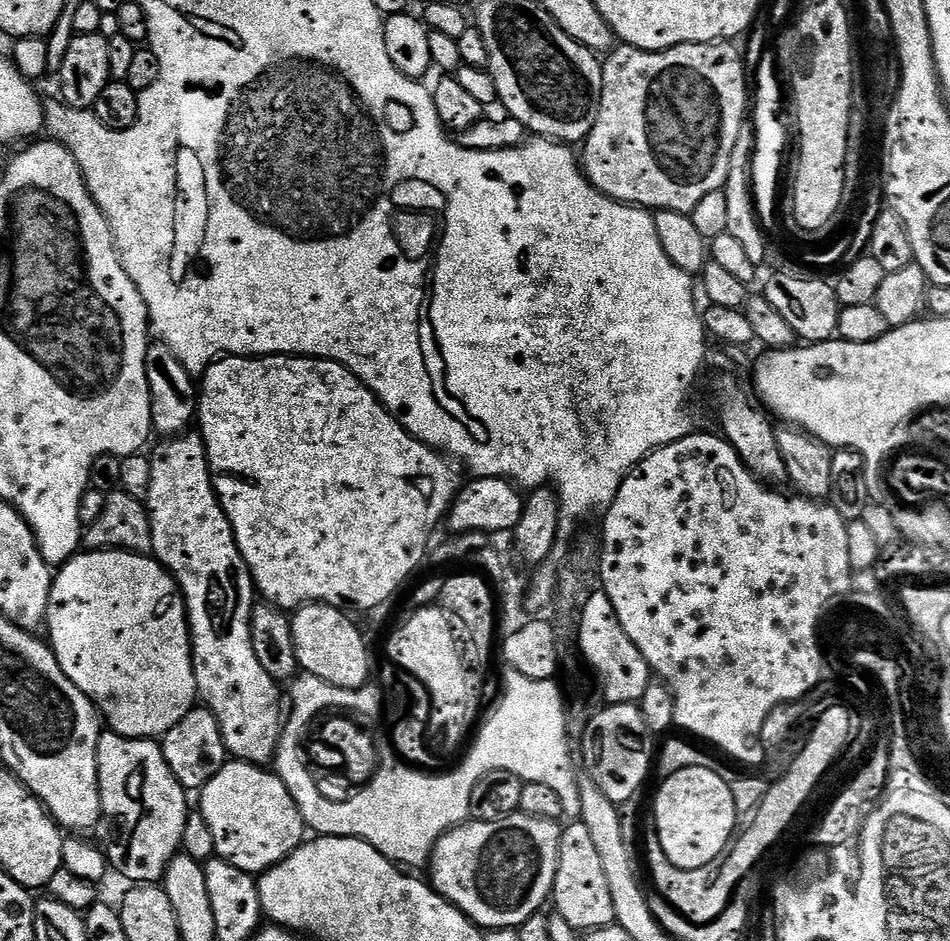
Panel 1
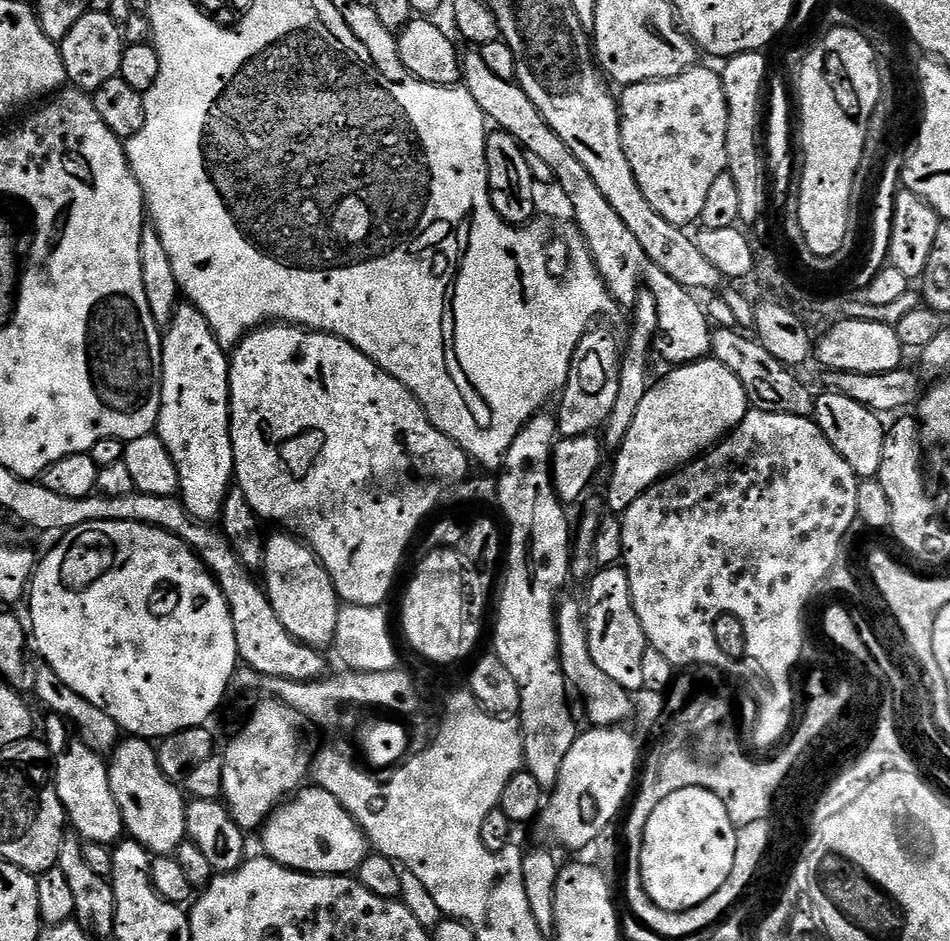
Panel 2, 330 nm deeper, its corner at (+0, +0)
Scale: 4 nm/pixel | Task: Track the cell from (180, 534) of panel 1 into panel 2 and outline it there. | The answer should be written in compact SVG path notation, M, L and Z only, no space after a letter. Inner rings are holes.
M184 302L177 307L172 314L172 321L166 325L166 331L163 333L160 341L160 353L162 354L162 378L160 379L160 417L156 423L155 435L162 438L162 446L166 446L166 450L170 454L170 458L174 462L174 466L178 470L178 482L180 490L178 499L183 502L188 511L195 520L203 520L205 522L216 522L220 519L220 511L222 510L222 502L228 489L233 487L234 473L234 450L232 449L232 406L228 395L228 366L230 363L229 353L214 338L214 334L210 330L210 322L206 322L206 318L195 308L193 304Z

